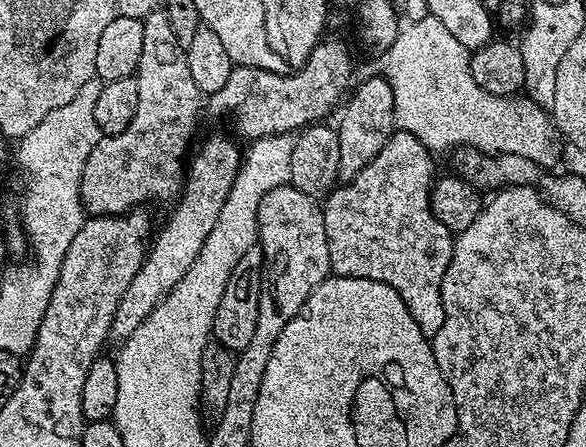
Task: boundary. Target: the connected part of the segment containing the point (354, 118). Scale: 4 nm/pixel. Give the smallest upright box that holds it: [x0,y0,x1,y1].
[336,76,394,183]

